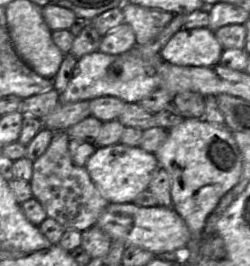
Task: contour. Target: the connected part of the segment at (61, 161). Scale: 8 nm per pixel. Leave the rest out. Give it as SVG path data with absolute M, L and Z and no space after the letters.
M54 131L47 150L33 161L32 179L29 181L33 198L44 207L47 217L66 229L85 231L96 225L109 202L101 195L85 166L77 165L69 151L70 137L65 131Z

